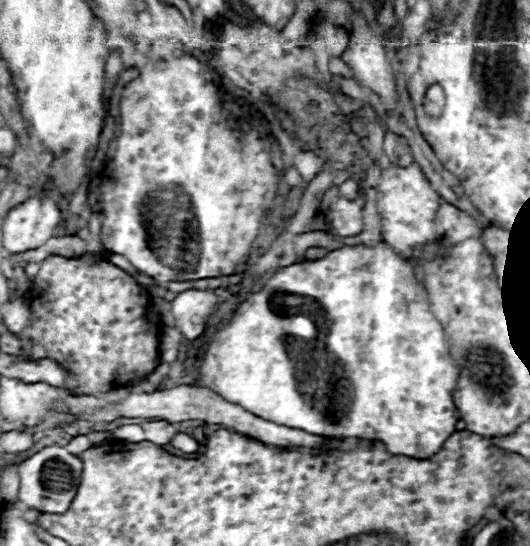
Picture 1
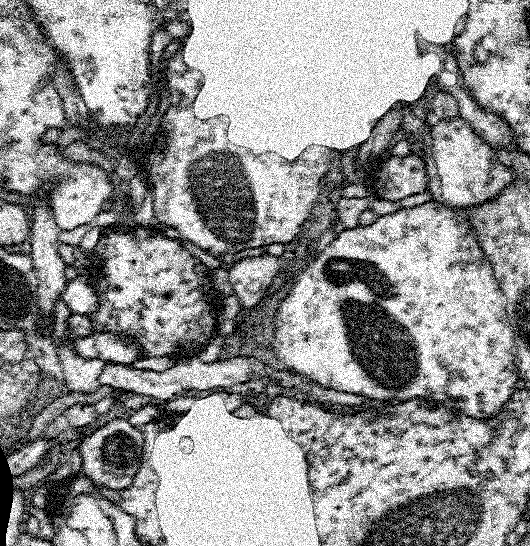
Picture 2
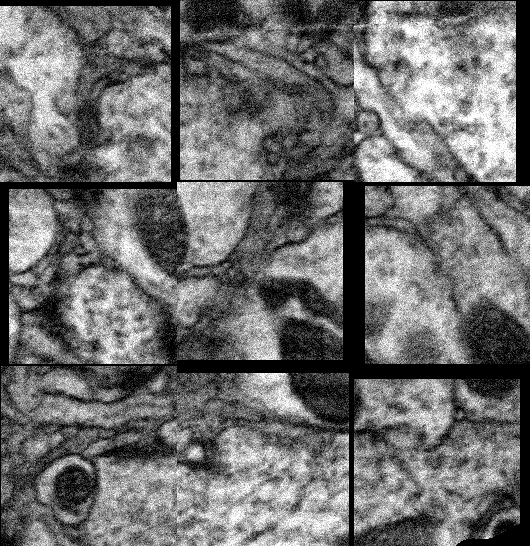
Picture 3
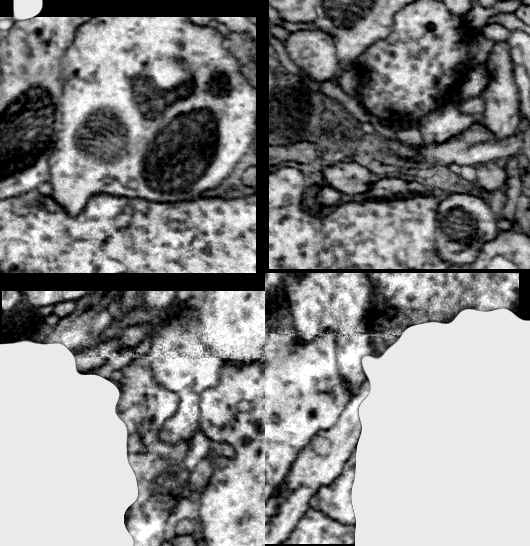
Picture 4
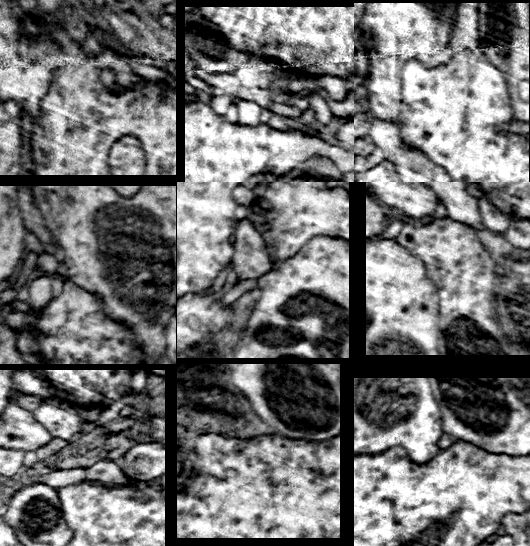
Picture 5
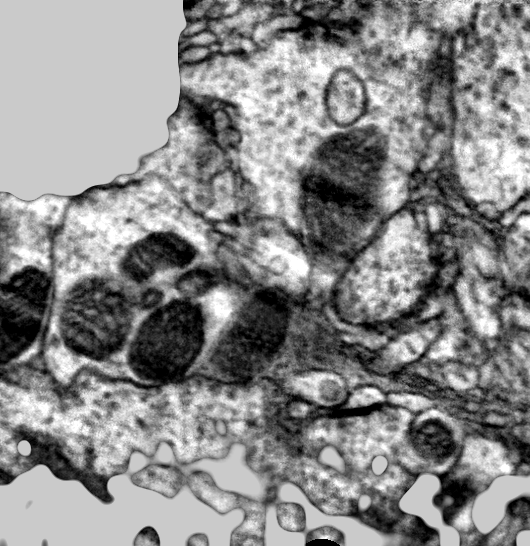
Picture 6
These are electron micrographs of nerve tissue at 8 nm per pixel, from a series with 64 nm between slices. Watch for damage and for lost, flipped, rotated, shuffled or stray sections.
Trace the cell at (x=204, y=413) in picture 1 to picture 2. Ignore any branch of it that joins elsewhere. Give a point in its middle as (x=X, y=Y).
(x=191, y=374)

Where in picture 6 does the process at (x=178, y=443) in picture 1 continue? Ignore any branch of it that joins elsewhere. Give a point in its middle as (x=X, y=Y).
(x=298, y=410)

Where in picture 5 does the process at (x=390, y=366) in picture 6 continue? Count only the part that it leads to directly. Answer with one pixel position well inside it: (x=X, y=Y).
(x=61, y=418)

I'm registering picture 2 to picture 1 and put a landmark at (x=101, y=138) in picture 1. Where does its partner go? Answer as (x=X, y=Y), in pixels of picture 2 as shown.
(x=150, y=111)

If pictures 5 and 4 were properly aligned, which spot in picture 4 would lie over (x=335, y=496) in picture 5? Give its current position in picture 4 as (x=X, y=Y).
(x=147, y=257)

